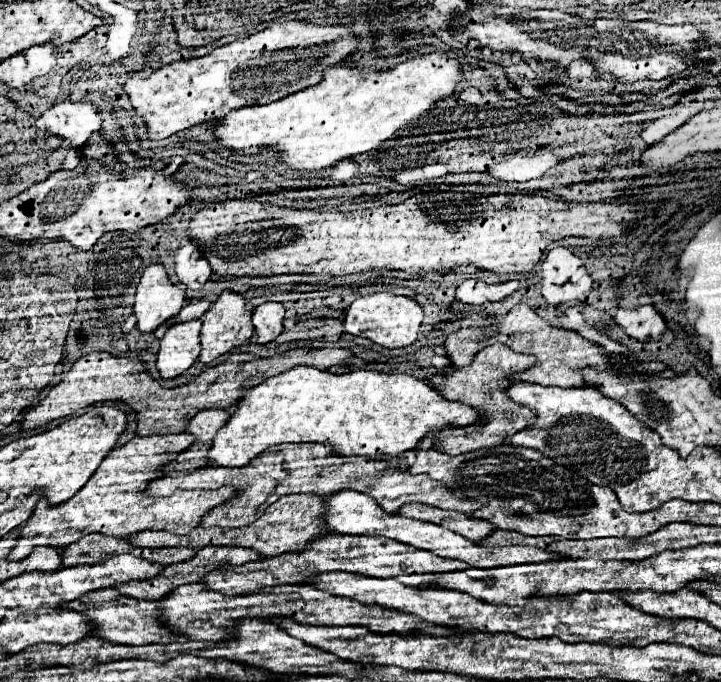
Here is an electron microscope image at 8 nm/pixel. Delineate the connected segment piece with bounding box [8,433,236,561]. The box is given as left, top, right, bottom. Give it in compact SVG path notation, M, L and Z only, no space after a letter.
M188 433L178 435L158 435L158 437L140 437L136 435L126 443L126 455L108 455L102 459L96 473L88 483L68 501L52 505L46 497L40 497L30 519L18 527L20 537L12 547L8 559L18 561L32 553L38 545L48 547L66 547L78 541L88 533L104 533L112 537L128 537L138 531L170 531L174 535L186 535L198 527L202 515L212 507L230 499L236 489L220 487L216 491L176 491L172 497L144 497L142 491L154 477L162 477L162 465L174 461L174 453L184 451L194 437Z

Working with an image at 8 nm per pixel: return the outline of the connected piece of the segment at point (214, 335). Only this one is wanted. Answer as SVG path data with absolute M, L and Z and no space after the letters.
M222 291L218 301L202 315L202 353L200 361L210 363L232 347L246 343L254 333L246 299L234 291Z

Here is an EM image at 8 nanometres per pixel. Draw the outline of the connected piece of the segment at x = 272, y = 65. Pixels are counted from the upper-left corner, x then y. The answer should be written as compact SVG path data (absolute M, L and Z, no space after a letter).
M306 19L272 23L264 31L240 41L228 43L224 47L218 47L204 57L188 59L188 61L174 61L170 65L160 67L146 79L128 79L124 83L124 91L128 93L132 107L148 125L148 139L166 139L186 127L192 127L204 121L224 119L230 111L236 111L240 107L266 105L270 101L276 101L278 97L286 97L304 87L316 85L324 79L324 69L340 61L346 61L356 51L358 43L360 43L360 37L352 33L352 23L316 25Z

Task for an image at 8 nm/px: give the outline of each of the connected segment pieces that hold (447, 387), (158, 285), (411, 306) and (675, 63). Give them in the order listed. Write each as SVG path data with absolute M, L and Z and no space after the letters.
M496 343L496 345L484 347L482 351L478 351L470 365L460 367L460 369L448 369L442 373L436 371L432 377L428 377L428 383L432 389L436 389L438 393L442 393L448 399L464 401L478 411L478 421L474 425L442 427L442 429L430 431L428 437L434 439L434 447L448 455L460 455L460 453L468 453L474 449L490 449L494 445L500 445L506 435L514 433L514 423L518 429L532 425L534 411L530 411L528 407L516 407L510 399L506 399L506 395L502 395L502 391L510 385L506 375L520 371L520 369L528 369L532 365L534 365L532 355L518 355L518 353L510 351L510 347Z
M152 263L146 267L136 291L134 313L138 317L138 329L142 333L154 331L166 319L178 315L184 301L184 289L168 279L164 265Z
M370 293L370 295L358 297L346 309L346 319L344 319L346 333L368 337L374 343L388 349L412 345L418 337L420 325L422 325L422 307L418 305L418 301L412 297L392 295L392 293Z
M474 5L472 13L462 15L454 27L458 31L468 31L470 39L478 41L478 47L490 47L492 51L518 51L526 61L552 59L558 61L560 67L568 67L574 59L586 57L596 63L596 71L600 75L608 73L620 81L636 81L636 79L664 79L684 71L690 65L698 65L700 61L692 57L696 43L702 39L702 33L694 25L660 25L654 21L624 21L624 19L582 19L574 15L566 15L560 11L520 11L516 7L492 7L492 5Z

